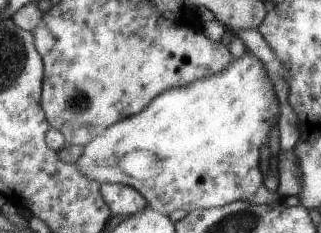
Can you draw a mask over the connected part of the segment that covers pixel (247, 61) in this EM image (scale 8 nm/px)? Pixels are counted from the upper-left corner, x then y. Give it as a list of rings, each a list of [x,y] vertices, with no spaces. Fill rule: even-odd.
[[[247,49],[242,57],[235,59],[234,63],[223,72],[197,80],[194,84],[184,86],[182,89],[170,88],[159,95],[143,112],[127,117],[108,128],[101,136],[96,137],[86,146],[85,153],[82,154],[77,164],[86,176],[94,181],[99,181],[101,184],[124,184],[139,189],[148,198],[154,209],[165,214],[172,213],[176,209],[184,209],[189,213],[197,209],[219,208],[238,200],[246,200],[256,204],[270,204],[274,196],[260,177],[260,167],[262,167],[262,147],[266,145],[272,130],[278,126],[278,114],[280,114],[278,93],[276,93],[274,81],[270,79],[266,64],[264,60]]]

